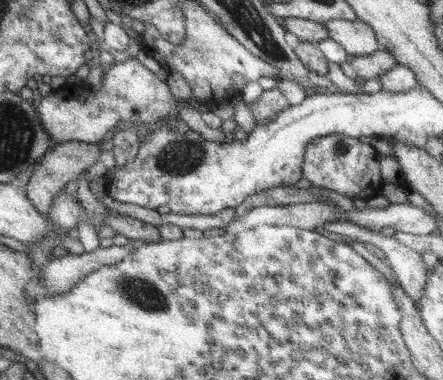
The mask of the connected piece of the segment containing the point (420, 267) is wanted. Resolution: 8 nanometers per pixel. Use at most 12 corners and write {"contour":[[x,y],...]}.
{"contour":[[347,220],[327,231],[369,243],[386,255],[406,295],[417,303],[427,283],[423,256],[393,237]]}

